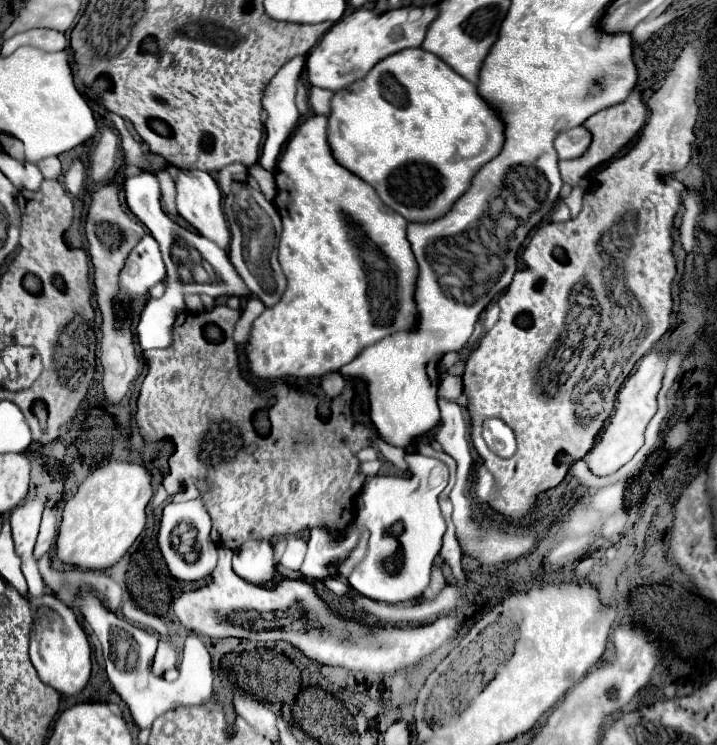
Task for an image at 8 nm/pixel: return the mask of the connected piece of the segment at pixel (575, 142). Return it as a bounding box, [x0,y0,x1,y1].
[555,125,591,159]

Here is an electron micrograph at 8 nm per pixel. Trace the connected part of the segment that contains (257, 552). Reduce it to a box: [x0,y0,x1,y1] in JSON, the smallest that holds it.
[233,541,277,585]

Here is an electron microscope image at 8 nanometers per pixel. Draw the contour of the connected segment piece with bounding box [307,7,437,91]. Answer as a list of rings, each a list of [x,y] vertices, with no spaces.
[[[367,7],[355,9],[351,15],[341,17],[337,23],[333,23],[333,27],[311,49],[307,57],[307,81],[313,87],[341,91],[353,81],[363,79],[367,71],[373,69],[381,59],[409,47],[419,47],[423,43],[423,33],[427,31],[427,25],[435,19],[435,13],[435,7],[425,7],[421,19],[411,21],[409,7],[385,13],[373,13],[373,9]]]

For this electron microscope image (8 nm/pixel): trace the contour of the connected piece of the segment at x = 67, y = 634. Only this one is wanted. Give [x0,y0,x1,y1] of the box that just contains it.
[25,593,91,695]

